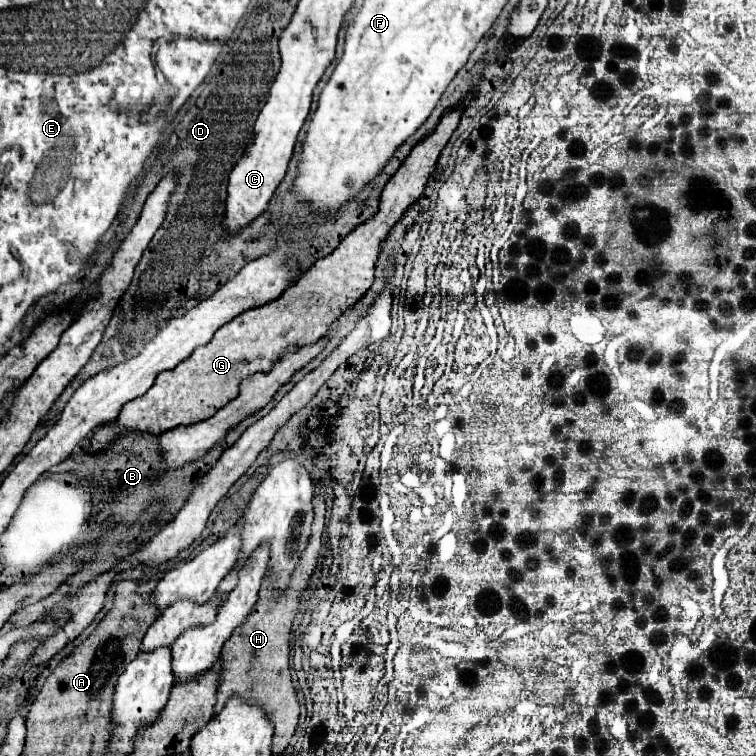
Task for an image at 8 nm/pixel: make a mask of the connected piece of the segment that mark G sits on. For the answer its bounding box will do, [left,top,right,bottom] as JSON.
[92,106,462,450]

